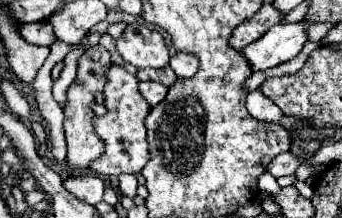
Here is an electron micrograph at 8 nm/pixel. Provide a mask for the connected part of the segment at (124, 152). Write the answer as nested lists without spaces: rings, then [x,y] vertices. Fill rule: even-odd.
[[[112,64],[108,70],[108,82],[104,86],[104,96],[106,102],[104,106],[108,108],[108,114],[98,118],[96,116],[96,132],[98,136],[106,142],[106,152],[92,162],[92,170],[104,174],[104,176],[118,176],[118,174],[134,174],[144,168],[148,162],[148,144],[146,144],[146,128],[144,128],[144,118],[150,112],[148,102],[142,98],[138,92],[138,78],[132,76],[128,70],[122,66]]]

